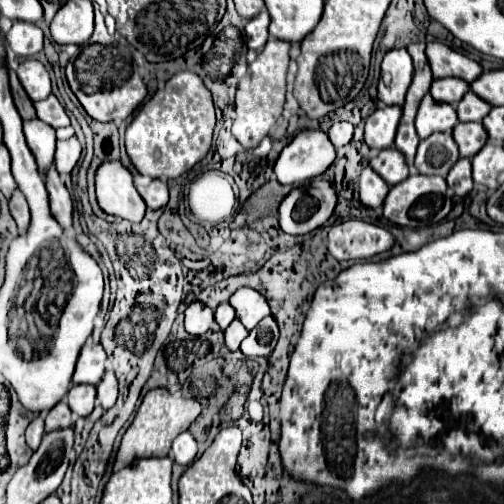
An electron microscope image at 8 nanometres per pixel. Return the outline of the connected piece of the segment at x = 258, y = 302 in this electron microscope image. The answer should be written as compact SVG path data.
M250 287L238 289L230 297L230 305L234 307L236 317L240 319L240 323L248 331L254 329L260 319L264 319L266 315L270 315L270 307L268 307L264 295L260 295L256 289L250 289Z

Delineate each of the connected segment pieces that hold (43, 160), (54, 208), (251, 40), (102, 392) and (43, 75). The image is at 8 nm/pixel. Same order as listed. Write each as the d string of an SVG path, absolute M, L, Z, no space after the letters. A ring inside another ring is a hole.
M30 119L24 121L24 137L38 163L40 173L44 173L54 163L54 145L56 145L54 129L40 119Z
M50 167L44 173L44 181L46 181L46 191L50 195L50 211L52 211L54 219L64 229L70 229L72 227L72 199L70 199L70 193L68 193L64 181L60 179L60 175L54 167Z
M262 11L260 15L256 15L254 19L248 21L248 25L244 28L248 49L260 51L266 45L266 39L268 39L268 23L270 23L270 17L268 17L266 11Z
M106 369L102 381L96 385L96 389L98 389L98 403L104 409L110 409L118 397L118 381L116 381L112 369Z
M26 59L16 69L22 87L26 89L32 101L46 99L50 93L50 75L46 67L38 59Z

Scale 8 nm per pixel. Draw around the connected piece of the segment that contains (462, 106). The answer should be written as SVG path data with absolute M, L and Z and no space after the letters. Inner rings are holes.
M468 91L462 101L458 103L456 107L456 113L458 113L458 119L460 121L482 121L486 117L486 113L490 113L490 105L480 99L474 91Z

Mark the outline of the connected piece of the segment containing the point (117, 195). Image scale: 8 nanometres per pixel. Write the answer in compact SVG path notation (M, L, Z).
M120 159L104 161L96 169L96 199L104 213L128 221L140 221L146 213L146 203L132 183L132 173Z

